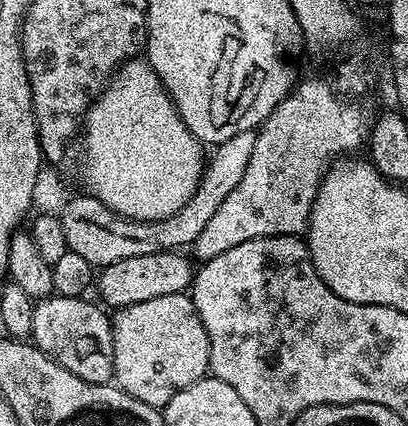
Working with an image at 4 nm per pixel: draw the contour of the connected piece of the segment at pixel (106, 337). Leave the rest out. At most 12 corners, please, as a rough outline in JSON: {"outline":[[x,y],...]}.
{"outline":[[100,303],[33,305],[31,340],[83,382],[113,380],[113,322]]}

